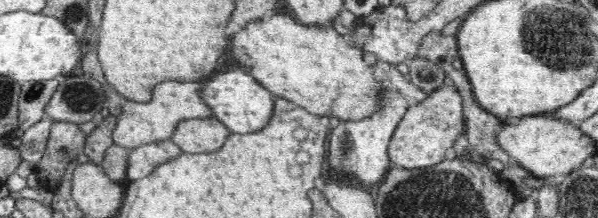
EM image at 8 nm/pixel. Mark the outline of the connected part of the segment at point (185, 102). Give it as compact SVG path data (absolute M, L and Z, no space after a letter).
M159 81L150 90L149 102L129 101L113 127L113 141L121 147L133 149L146 142L165 141L179 121L195 117L213 117L210 106L199 96L201 83L187 81Z

